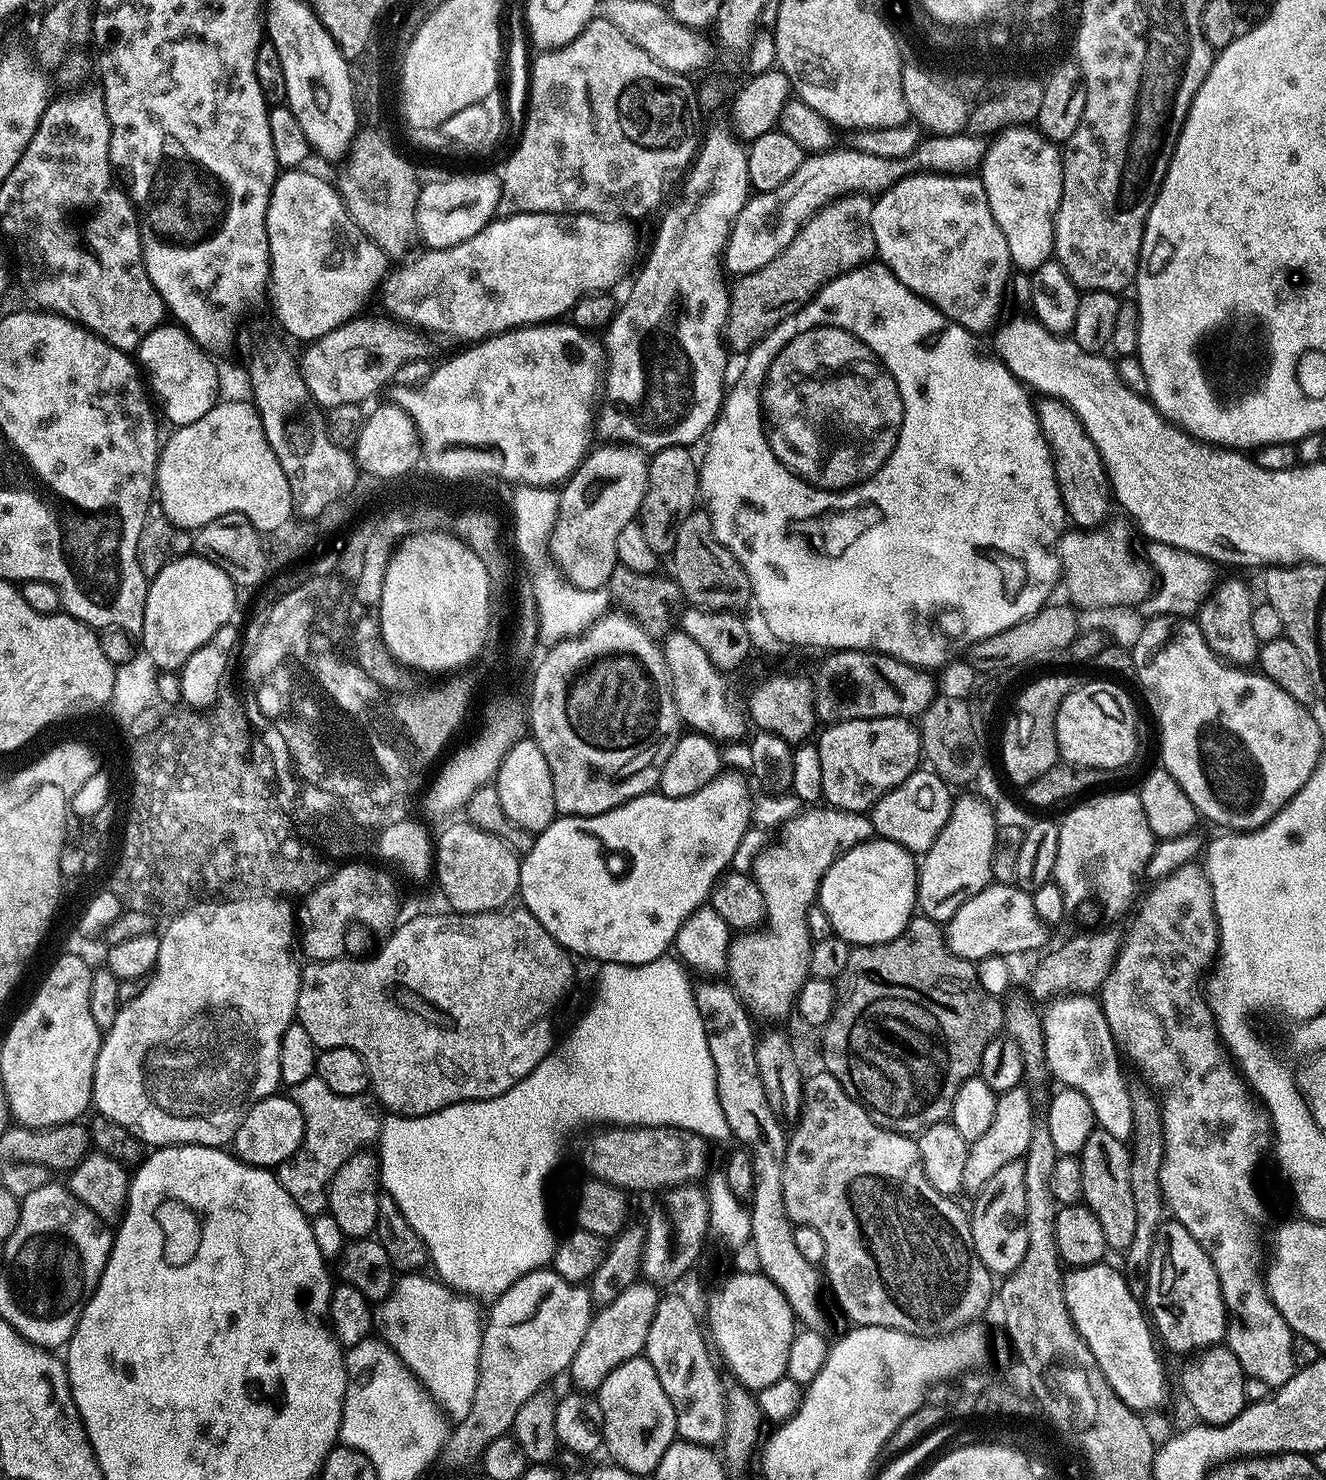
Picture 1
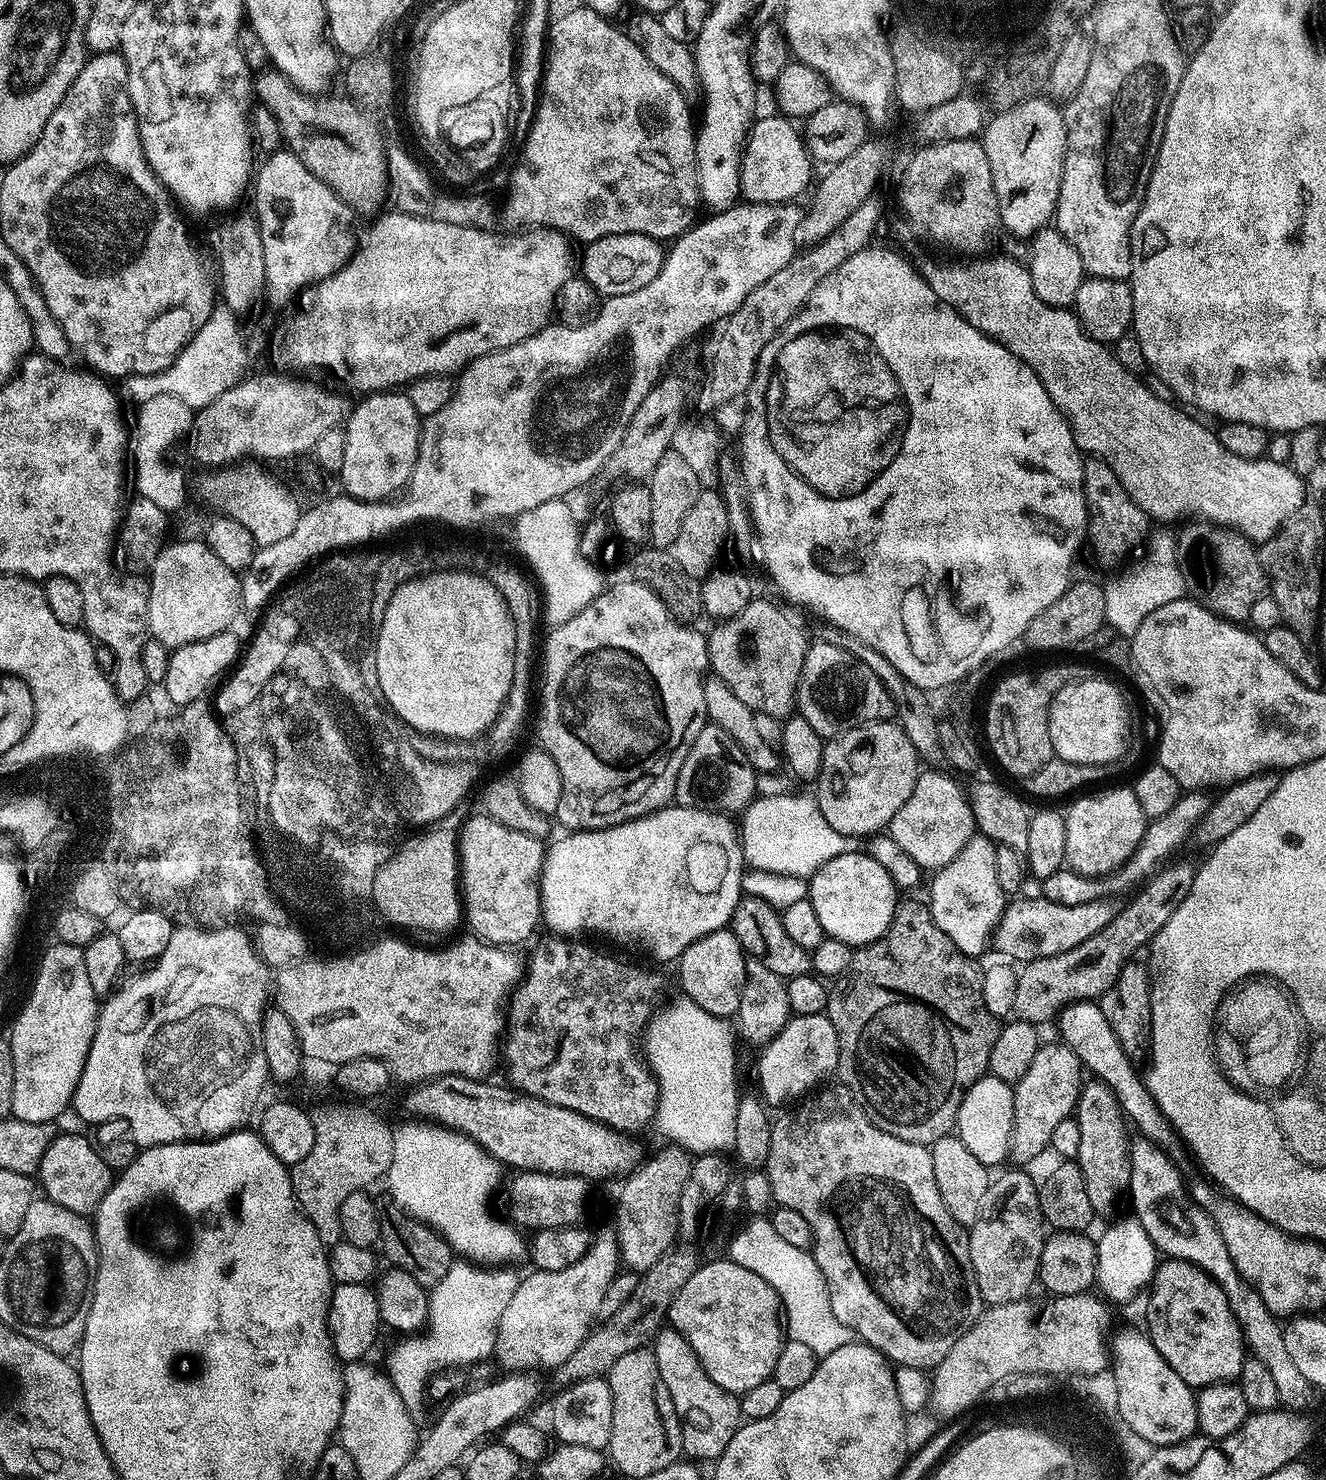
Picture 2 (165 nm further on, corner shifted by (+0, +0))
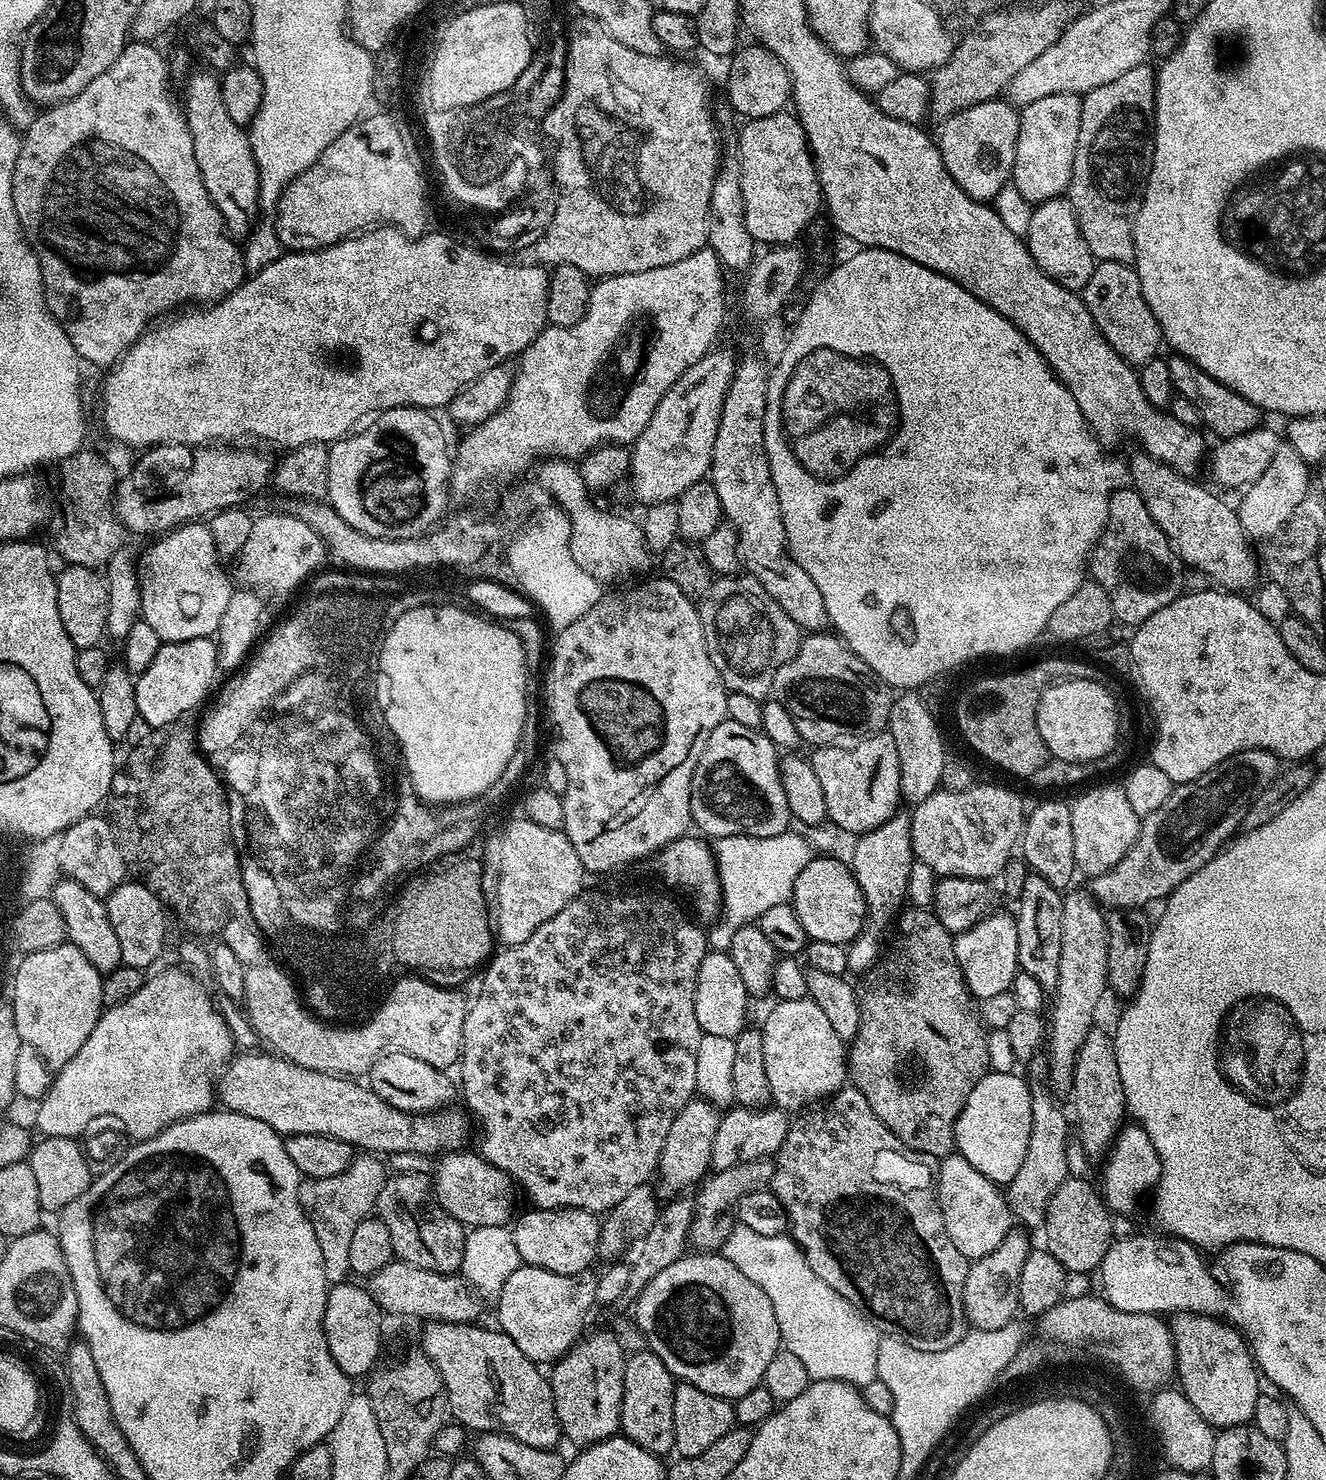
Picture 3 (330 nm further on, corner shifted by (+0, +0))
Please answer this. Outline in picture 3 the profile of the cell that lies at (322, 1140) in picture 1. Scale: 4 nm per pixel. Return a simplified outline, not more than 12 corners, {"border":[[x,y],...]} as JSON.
{"border":[[372,1154],[298,1198],[329,1286],[350,1276],[350,1242],[386,1171]]}

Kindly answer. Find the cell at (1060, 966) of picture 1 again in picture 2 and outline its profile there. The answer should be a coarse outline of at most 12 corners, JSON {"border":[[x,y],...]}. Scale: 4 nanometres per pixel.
{"border":[[1197,865],[1161,868],[1094,938],[1027,961],[1012,1016],[1095,1001],[1156,937]]}

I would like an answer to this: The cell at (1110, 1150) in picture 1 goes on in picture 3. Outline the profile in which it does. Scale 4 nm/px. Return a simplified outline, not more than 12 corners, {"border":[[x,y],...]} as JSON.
{"border":[[1100,1026],[1076,1051],[1074,1124],[1089,1158],[1126,1116],[1116,1042]]}

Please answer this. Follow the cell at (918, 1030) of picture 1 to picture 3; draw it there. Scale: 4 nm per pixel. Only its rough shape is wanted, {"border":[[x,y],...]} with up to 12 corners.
{"border":[[953,933],[858,984],[849,1083],[937,1160],[989,1069]]}

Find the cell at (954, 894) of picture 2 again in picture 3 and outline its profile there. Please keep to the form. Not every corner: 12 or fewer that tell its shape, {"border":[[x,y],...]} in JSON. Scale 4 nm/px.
{"border":[[999,910],[955,937],[977,1001],[1016,977],[1016,921]]}

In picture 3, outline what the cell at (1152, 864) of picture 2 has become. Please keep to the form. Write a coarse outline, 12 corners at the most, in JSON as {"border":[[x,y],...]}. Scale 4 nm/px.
{"border":[[1261,748],[1173,787],[1090,891],[1163,901],[1241,831],[1282,771]]}

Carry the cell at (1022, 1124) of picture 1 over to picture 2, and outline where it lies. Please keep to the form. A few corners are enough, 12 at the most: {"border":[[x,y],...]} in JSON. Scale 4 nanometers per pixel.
{"border":[[1041,1043],[1014,1086],[1011,1159],[1049,1151],[1076,1111],[1082,1065]]}

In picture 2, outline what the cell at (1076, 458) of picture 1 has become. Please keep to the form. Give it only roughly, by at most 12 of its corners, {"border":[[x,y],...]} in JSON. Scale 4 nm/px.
{"border":[[1102,461],[1084,462],[1087,547],[1116,568],[1150,517]]}

